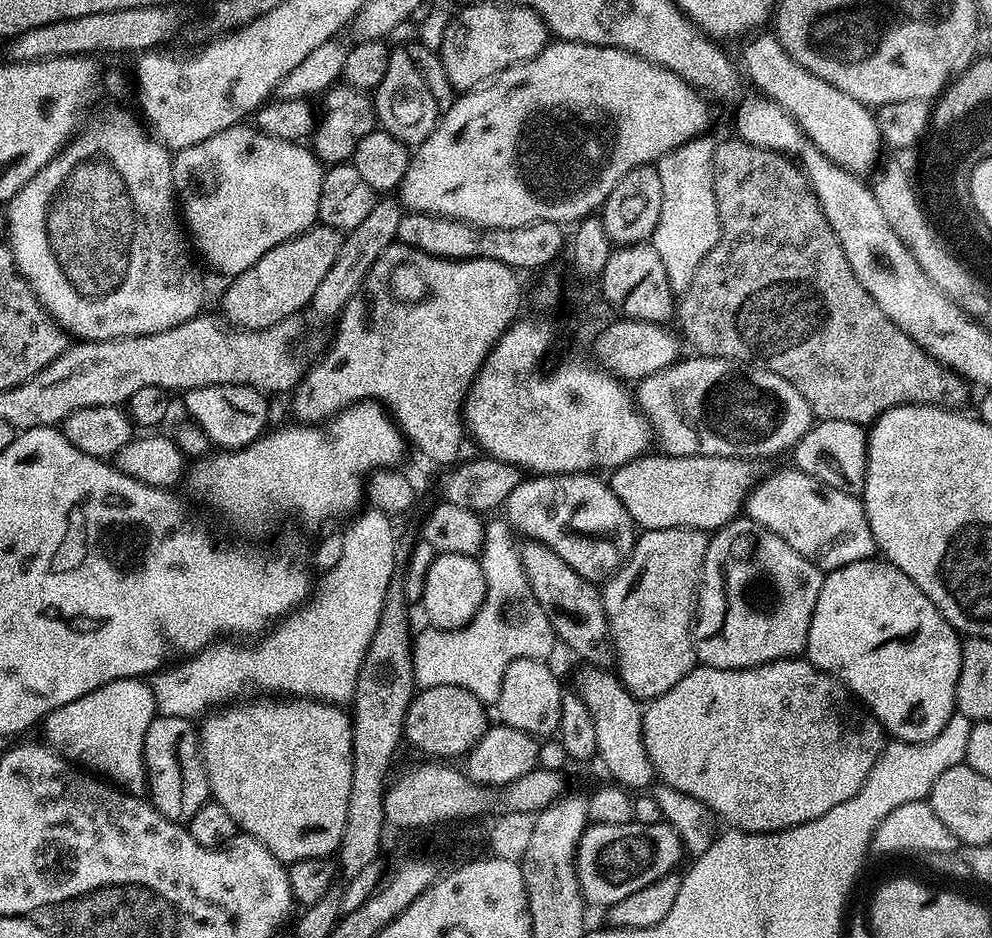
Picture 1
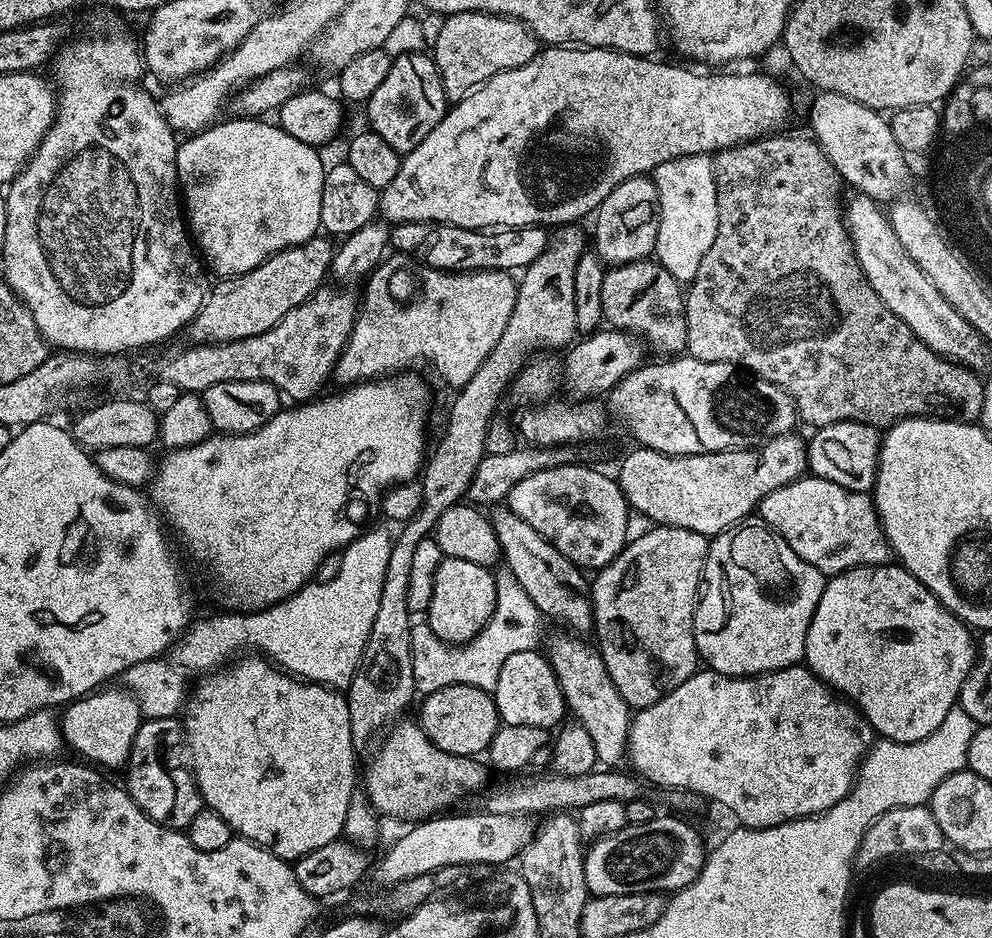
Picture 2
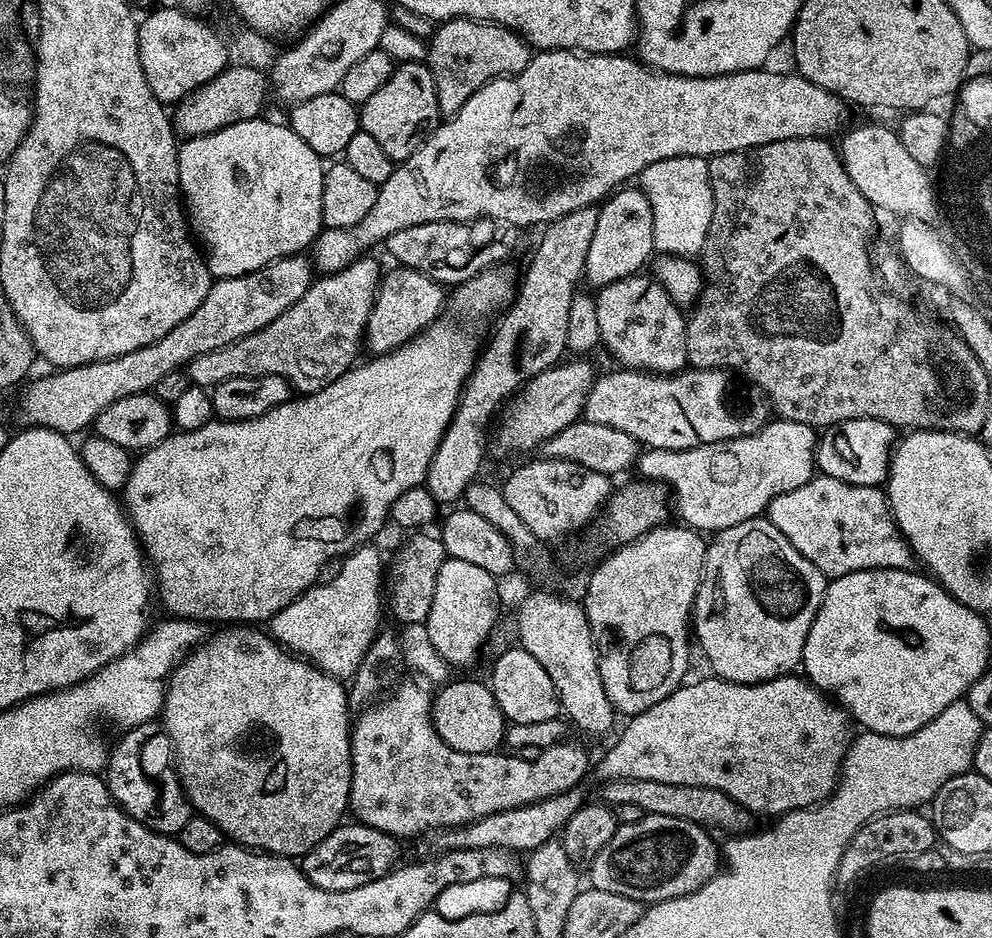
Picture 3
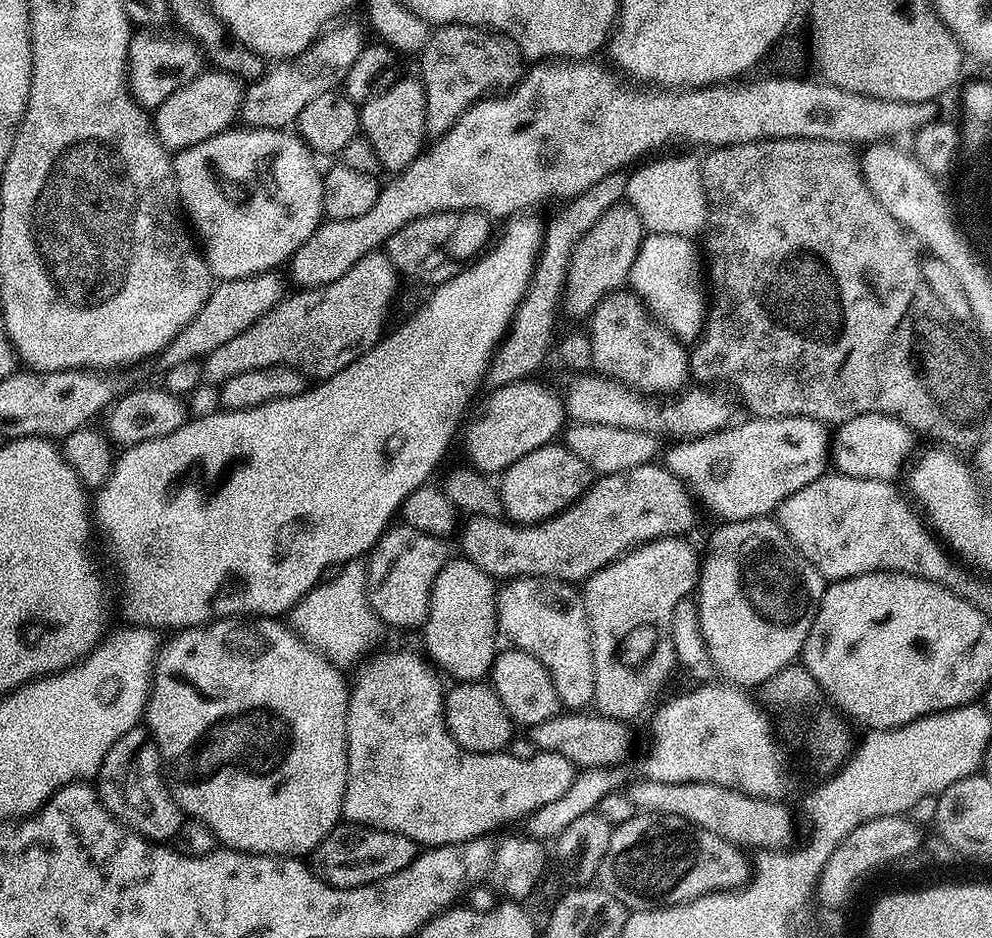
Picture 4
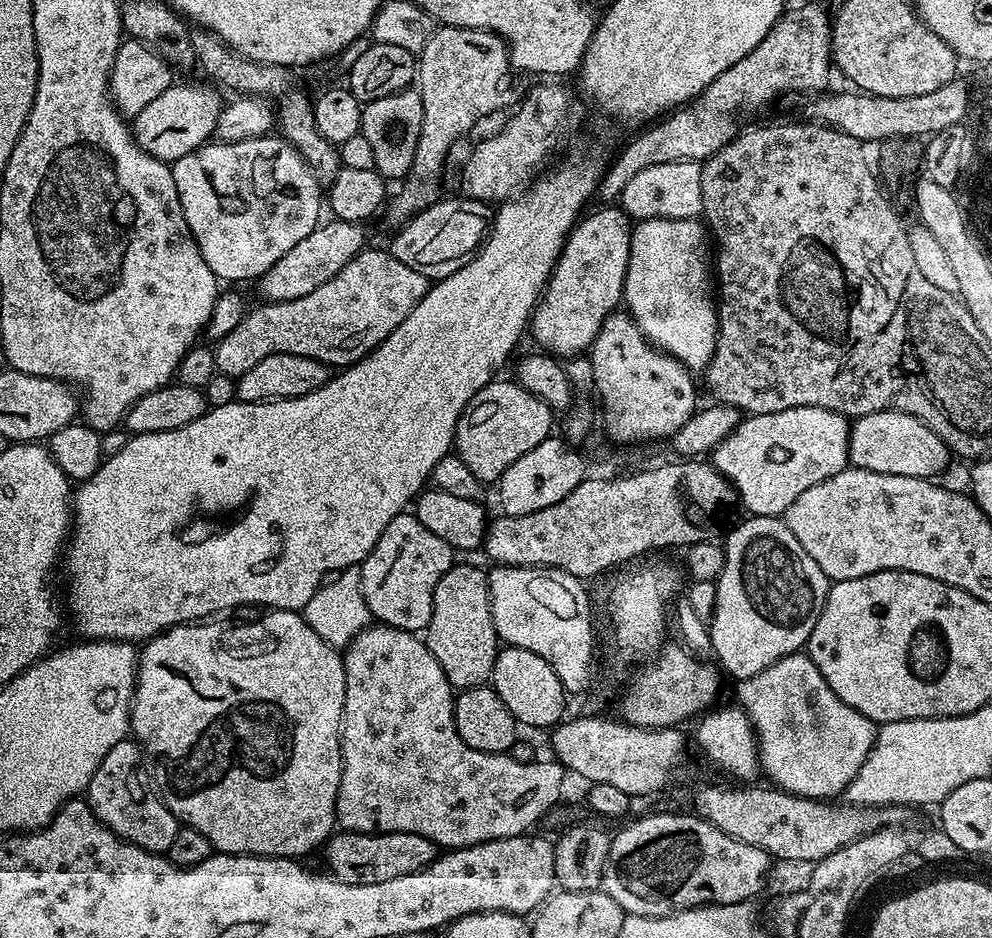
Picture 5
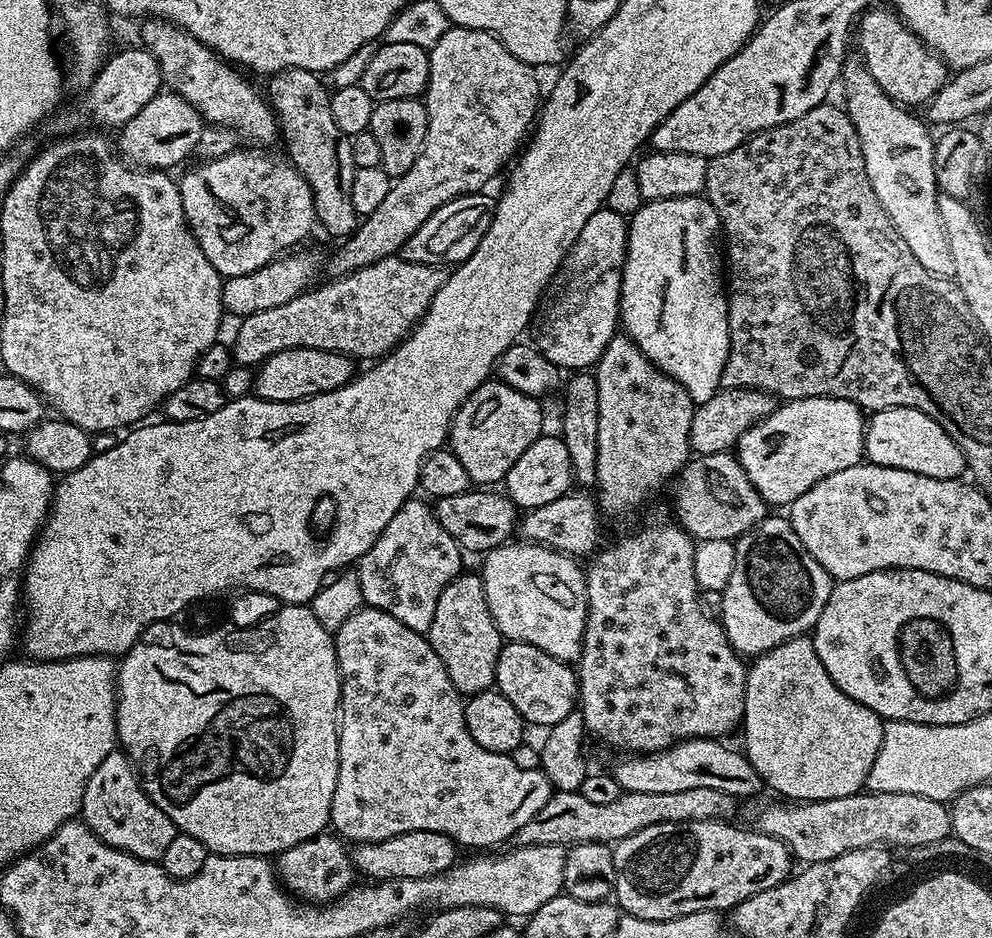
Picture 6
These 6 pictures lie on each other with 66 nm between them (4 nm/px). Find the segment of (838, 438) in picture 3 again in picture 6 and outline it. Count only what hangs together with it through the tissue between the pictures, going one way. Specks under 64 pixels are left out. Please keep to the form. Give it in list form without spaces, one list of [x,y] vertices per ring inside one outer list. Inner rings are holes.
[[[894,406],[867,417],[864,429],[864,456],[867,463],[890,466],[894,470],[910,470],[914,474],[926,474],[926,478],[958,480],[965,475],[964,451],[942,430],[942,426],[930,414],[914,410],[910,406]]]

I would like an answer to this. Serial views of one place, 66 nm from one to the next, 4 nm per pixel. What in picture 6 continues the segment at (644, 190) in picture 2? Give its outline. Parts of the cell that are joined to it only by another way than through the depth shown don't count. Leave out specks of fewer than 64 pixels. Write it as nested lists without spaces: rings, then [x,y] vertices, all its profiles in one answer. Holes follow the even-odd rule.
[[[611,206],[590,214],[582,234],[568,251],[558,273],[560,293],[539,317],[534,347],[557,370],[588,370],[600,361],[606,346],[617,335],[624,259],[628,253],[628,220]]]

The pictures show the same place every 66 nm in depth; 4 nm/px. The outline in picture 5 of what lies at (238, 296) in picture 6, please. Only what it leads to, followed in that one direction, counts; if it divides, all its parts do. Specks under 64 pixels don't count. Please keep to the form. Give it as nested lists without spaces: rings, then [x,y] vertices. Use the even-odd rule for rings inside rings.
[[[335,218],[329,221],[329,224],[321,223],[310,234],[306,234],[306,238],[302,238],[302,242],[298,242],[298,246],[290,250],[290,254],[282,254],[282,258],[278,258],[278,262],[274,262],[274,266],[270,266],[270,270],[266,270],[266,274],[258,278],[260,292],[265,301],[273,304],[290,302],[318,290],[318,286],[330,282],[330,278],[334,278],[334,274],[338,274],[338,270],[342,270],[346,262],[364,251],[366,241],[363,223],[355,224]]]

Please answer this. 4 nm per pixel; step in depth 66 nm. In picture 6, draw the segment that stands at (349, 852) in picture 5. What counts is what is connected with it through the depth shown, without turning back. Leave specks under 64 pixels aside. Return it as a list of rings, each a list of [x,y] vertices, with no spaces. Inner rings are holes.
[[[410,830],[406,834],[398,834],[394,838],[385,840],[371,840],[369,844],[356,844],[351,849],[352,867],[356,869],[361,877],[369,876],[372,882],[382,880],[397,880],[398,878],[430,878],[434,874],[444,872],[447,868],[457,863],[458,845],[446,834],[438,834],[434,830]]]

